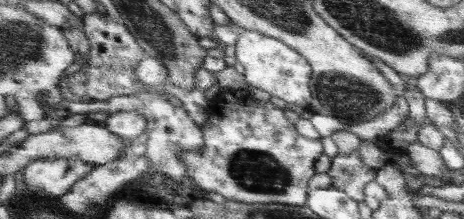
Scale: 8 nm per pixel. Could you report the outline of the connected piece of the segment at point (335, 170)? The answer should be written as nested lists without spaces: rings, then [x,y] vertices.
[[[358,150],[354,153],[338,153],[331,159],[331,167],[327,172],[332,179],[332,186],[347,193],[356,202],[364,202],[364,190],[367,183],[376,178],[377,169],[372,169],[362,162]]]

